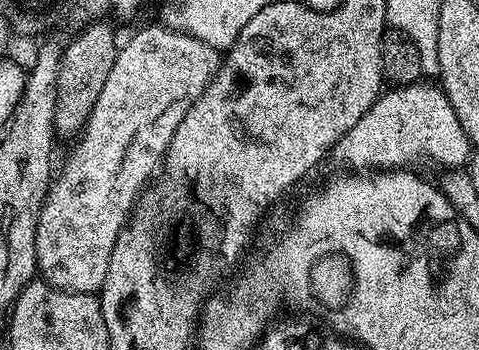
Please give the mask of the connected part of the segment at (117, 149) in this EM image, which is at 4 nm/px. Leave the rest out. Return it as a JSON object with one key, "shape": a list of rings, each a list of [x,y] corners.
{"shape":[[[166,24],[143,26],[127,43],[122,43],[119,46],[119,54],[113,60],[113,68],[109,68],[109,76],[105,80],[105,88],[101,88],[101,96],[97,96],[97,104],[93,104],[93,112],[89,116],[81,137],[78,139],[78,142],[80,142],[75,151],[72,152],[71,159],[68,160],[63,171],[60,174],[58,171],[57,177],[52,181],[51,188],[47,192],[47,199],[43,201],[43,208],[37,226],[37,240],[35,241],[35,264],[42,281],[48,282],[51,286],[56,286],[59,290],[68,290],[78,294],[95,294],[101,290],[105,274],[109,269],[113,248],[121,242],[121,235],[124,233],[137,203],[140,201],[141,195],[139,193],[146,188],[147,181],[154,176],[155,172],[157,174],[167,154],[167,149],[170,147],[170,141],[173,140],[174,133],[177,132],[177,124],[185,122],[185,112],[189,112],[189,108],[194,106],[196,100],[203,95],[205,88],[214,78],[220,65],[220,51],[193,36],[183,33],[181,30],[172,30]]]}

